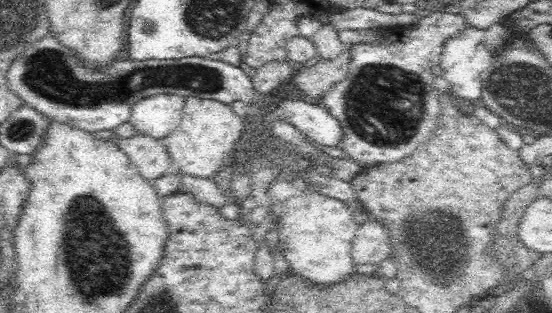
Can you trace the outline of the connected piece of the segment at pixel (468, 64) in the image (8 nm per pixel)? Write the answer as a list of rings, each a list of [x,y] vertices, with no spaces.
[[[472,26],[464,27],[463,31],[458,31],[454,36],[447,38],[443,44],[439,65],[443,70],[443,78],[448,80],[452,86],[449,92],[454,95],[459,104],[462,102],[462,98],[464,98],[464,102],[479,104],[483,81],[490,70],[495,55],[486,48],[484,32],[485,30]]]

